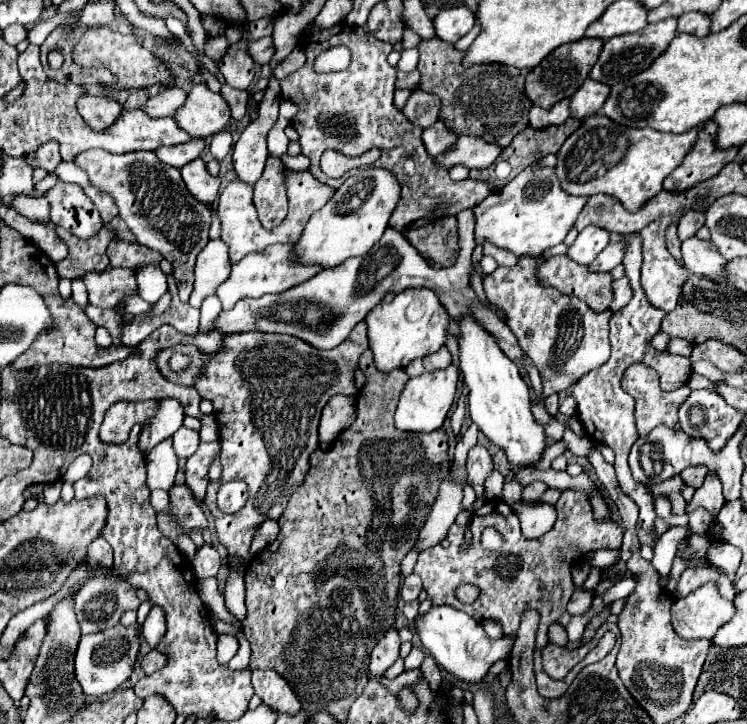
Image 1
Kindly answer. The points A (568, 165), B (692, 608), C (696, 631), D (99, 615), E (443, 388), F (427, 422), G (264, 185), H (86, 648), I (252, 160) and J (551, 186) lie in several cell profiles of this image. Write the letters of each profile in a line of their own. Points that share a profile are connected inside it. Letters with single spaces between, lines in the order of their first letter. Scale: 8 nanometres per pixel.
A
B C
D
E F
G
H
I
J

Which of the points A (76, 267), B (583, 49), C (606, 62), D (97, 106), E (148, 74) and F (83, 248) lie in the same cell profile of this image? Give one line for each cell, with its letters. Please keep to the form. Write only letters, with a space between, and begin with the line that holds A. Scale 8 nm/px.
A F
B
C
D
E

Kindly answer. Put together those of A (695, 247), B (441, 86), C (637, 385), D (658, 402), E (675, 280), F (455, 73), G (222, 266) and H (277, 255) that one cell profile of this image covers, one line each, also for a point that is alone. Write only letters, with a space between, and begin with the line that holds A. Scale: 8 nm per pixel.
A
B F
C D
E
G
H

